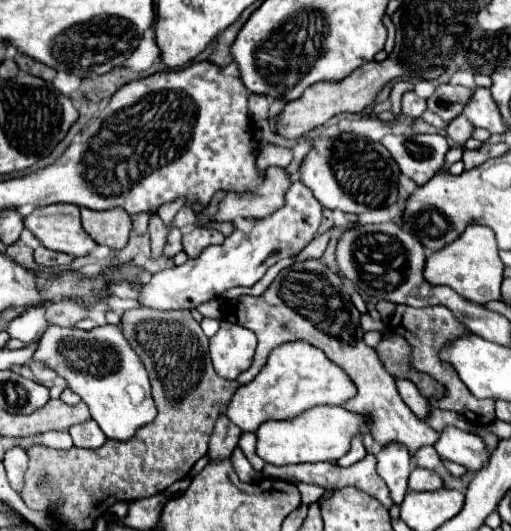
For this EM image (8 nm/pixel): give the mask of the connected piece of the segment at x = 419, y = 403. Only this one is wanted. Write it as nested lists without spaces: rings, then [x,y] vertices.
[[[396,380],[396,388],[402,396],[402,400],[416,412],[416,416],[420,416],[420,420],[426,420],[426,404],[428,400],[418,392],[418,388],[410,382],[410,380]]]

